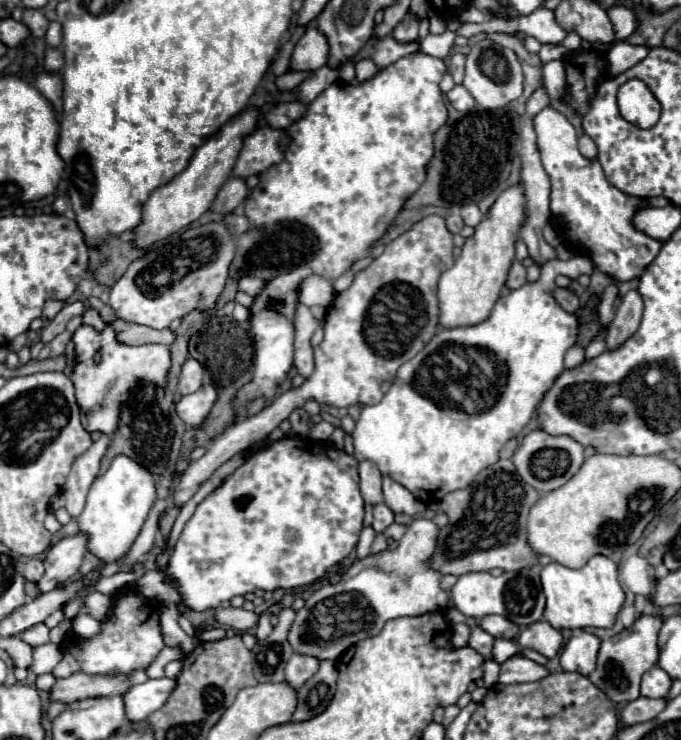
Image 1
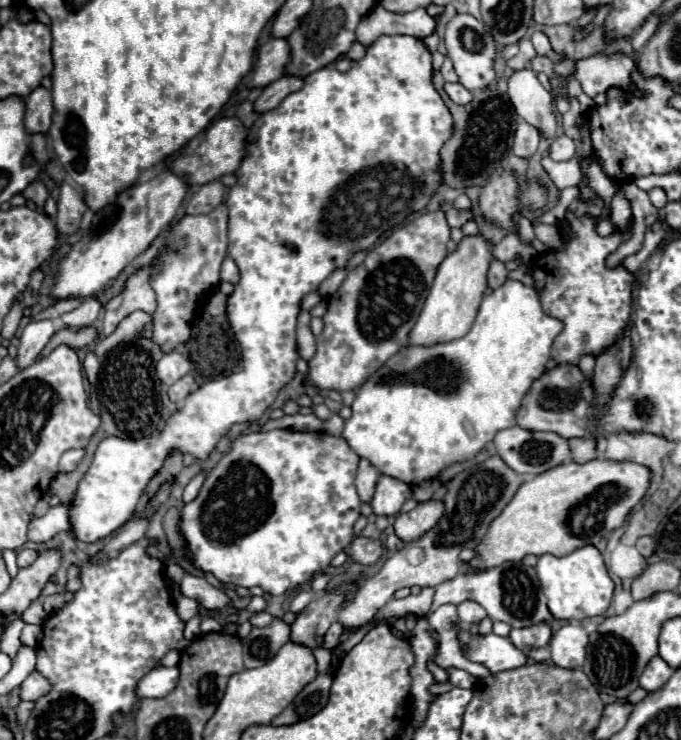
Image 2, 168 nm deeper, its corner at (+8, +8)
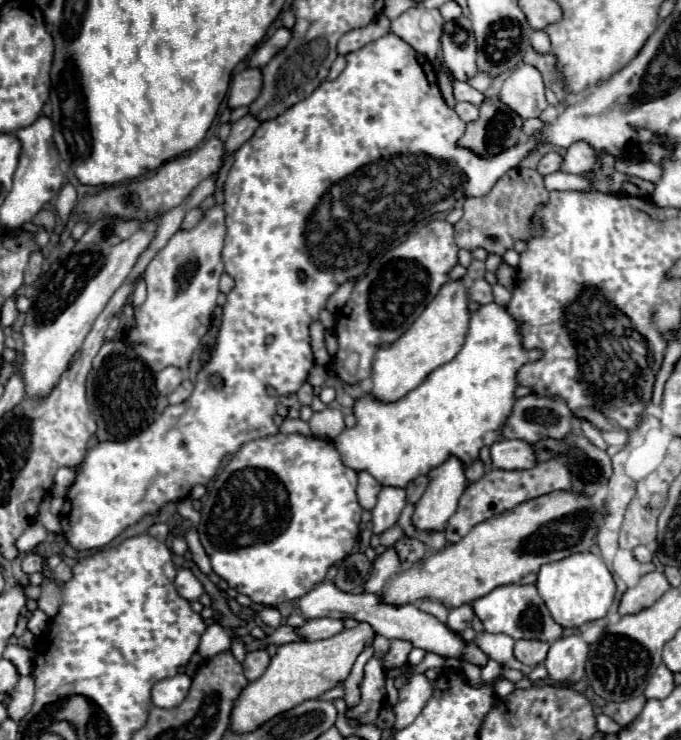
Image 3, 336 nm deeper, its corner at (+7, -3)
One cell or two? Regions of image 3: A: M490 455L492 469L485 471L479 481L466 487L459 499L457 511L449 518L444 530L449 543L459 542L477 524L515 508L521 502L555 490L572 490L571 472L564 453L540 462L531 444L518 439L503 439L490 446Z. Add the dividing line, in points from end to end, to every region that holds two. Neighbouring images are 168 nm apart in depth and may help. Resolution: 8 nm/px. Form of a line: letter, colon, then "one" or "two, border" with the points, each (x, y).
A: two, border (540, 462), (527, 470), (502, 470), (494, 466), (492, 467)

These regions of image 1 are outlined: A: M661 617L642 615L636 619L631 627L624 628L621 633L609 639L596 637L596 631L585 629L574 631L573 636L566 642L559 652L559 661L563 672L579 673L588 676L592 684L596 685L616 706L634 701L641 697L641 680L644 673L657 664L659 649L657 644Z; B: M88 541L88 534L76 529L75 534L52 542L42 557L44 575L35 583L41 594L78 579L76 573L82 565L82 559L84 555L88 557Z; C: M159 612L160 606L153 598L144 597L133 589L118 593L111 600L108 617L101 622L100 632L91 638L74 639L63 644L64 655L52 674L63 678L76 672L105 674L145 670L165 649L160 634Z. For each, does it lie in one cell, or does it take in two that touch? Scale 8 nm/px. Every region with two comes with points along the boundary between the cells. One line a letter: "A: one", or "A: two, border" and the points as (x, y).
A: two, border (602, 638), (596, 654), (596, 666), (588, 676)
B: one
C: one

